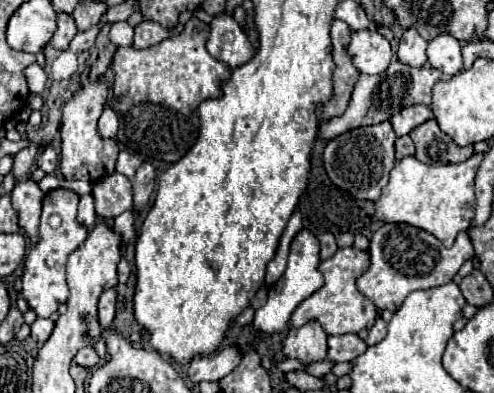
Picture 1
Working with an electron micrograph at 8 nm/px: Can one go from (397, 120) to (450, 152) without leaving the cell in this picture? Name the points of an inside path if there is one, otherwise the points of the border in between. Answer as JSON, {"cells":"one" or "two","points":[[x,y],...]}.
{"cells":"two","points":[[409,135],[415,128],[417,128],[417,126],[423,124],[423,122],[427,122],[427,120],[434,119]]}

